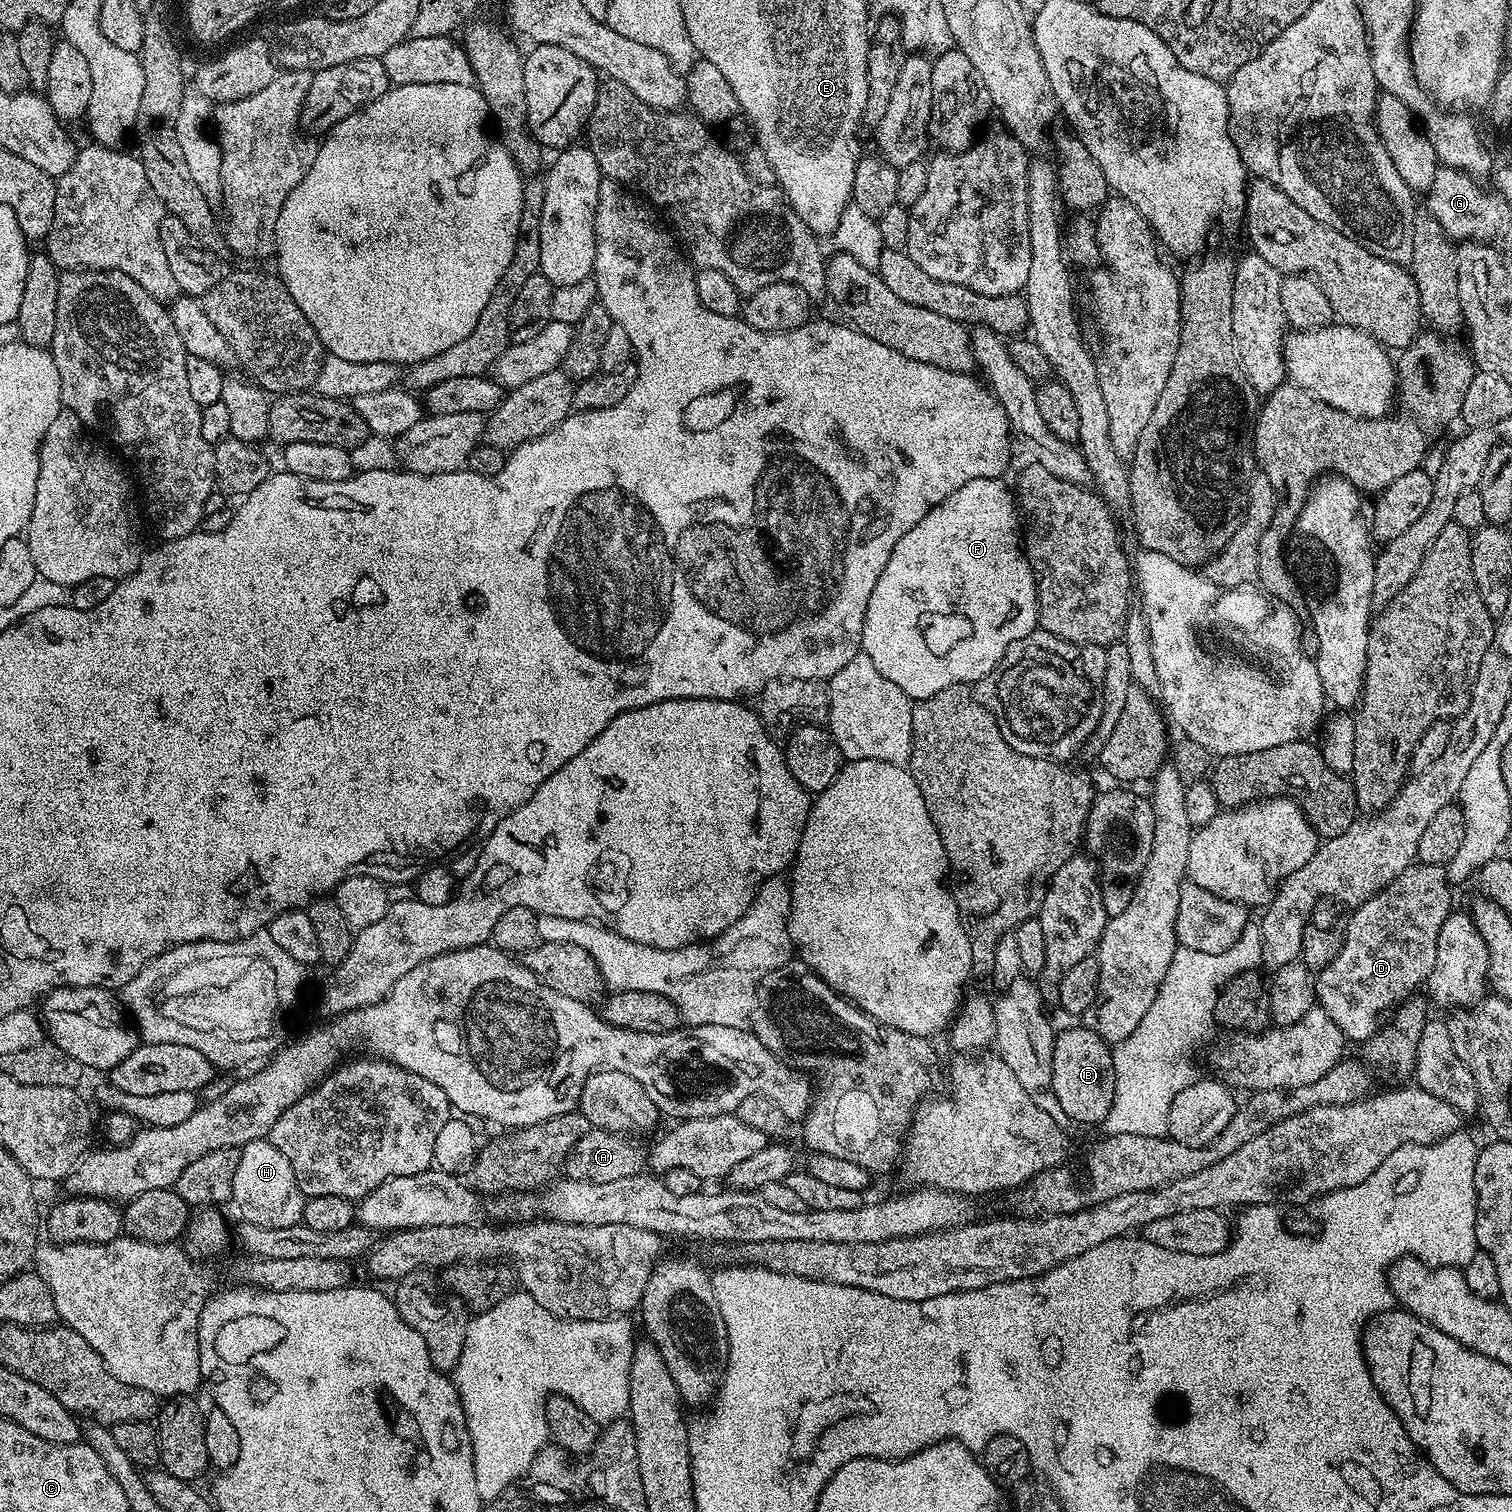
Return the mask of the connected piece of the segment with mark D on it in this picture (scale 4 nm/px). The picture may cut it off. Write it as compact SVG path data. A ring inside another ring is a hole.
M1419 862L1411 864L1406 870L1402 870L1402 874L1398 874L1398 878L1391 881L1390 893L1396 900L1384 900L1385 898L1377 898L1374 900L1367 900L1364 904L1359 905L1355 909L1356 912L1348 920L1348 928L1343 929L1344 942L1342 950L1338 954L1338 958L1334 958L1334 962L1330 962L1330 966L1326 966L1316 976L1316 999L1319 1007L1326 1010L1326 1014L1330 1014L1330 1018L1334 1018L1334 1022L1338 1022L1338 1030L1342 1030L1342 1034L1349 1041L1357 1040L1363 1042L1369 1040L1375 1032L1377 1032L1382 1023L1380 1015L1391 1013L1393 1009L1404 1003L1405 1000L1415 997L1416 992L1425 987L1428 983L1428 975L1430 970L1434 970L1434 954L1438 954L1438 930L1442 930L1442 922L1446 922L1449 912L1453 911L1454 904L1452 904L1452 893L1454 888L1447 882L1447 870L1442 864L1421 864Z

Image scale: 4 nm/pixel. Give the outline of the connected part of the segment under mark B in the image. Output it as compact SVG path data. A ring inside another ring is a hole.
M1077 1026L1056 1032L1054 1066L1050 1089L1061 1113L1076 1124L1103 1125L1114 1102L1114 1058L1112 1048L1089 1028Z

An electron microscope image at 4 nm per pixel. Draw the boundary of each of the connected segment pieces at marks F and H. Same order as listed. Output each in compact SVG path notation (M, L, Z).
M974 478L938 502L914 530L906 530L898 538L898 546L894 546L894 554L878 577L874 594L870 594L862 626L862 651L878 666L878 674L890 678L913 702L955 684L975 685L994 670L1004 651L1018 638L1037 631L1036 575L1024 553L1017 497L1004 482L1000 478Z
M265 1138L245 1144L240 1149L238 1170L234 1173L234 1190L231 1203L241 1212L243 1219L249 1224L257 1224L263 1228L281 1228L301 1223L304 1218L305 1197L298 1186L298 1178L294 1178L294 1170L290 1161Z

